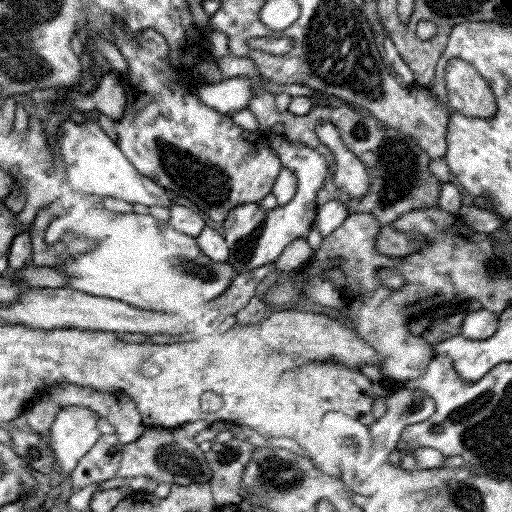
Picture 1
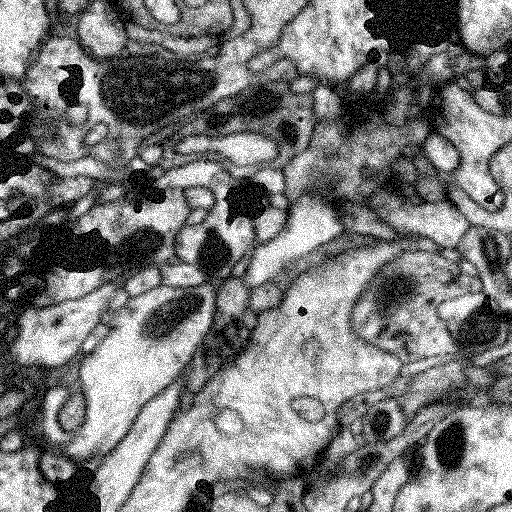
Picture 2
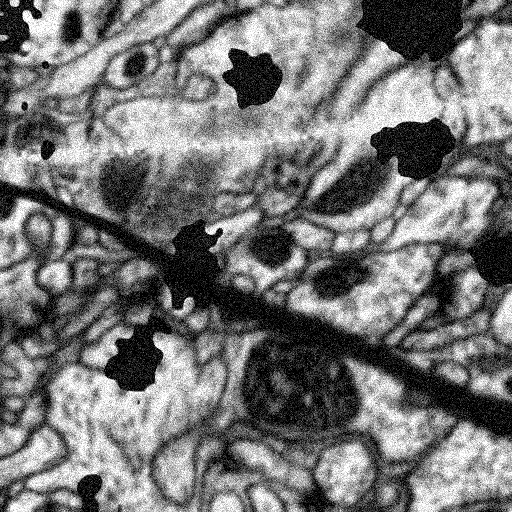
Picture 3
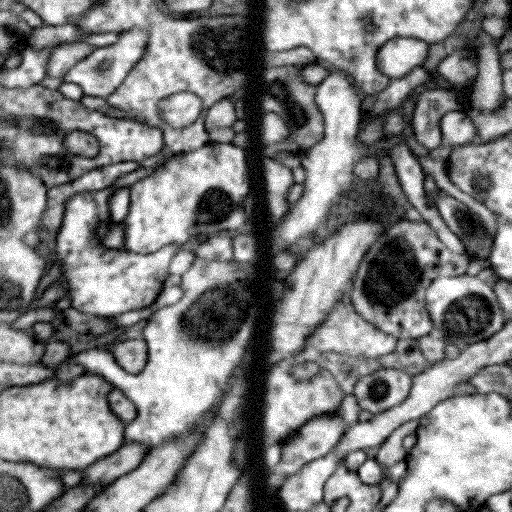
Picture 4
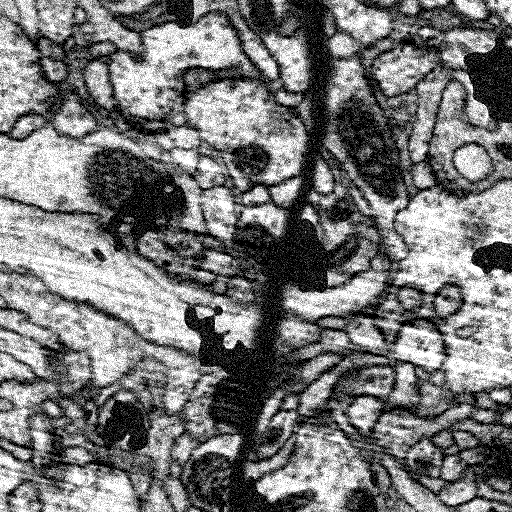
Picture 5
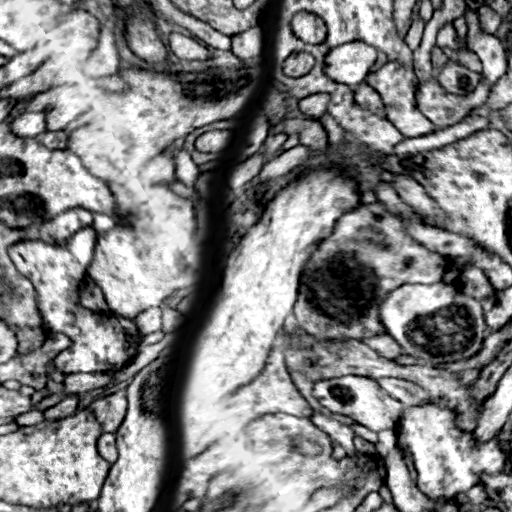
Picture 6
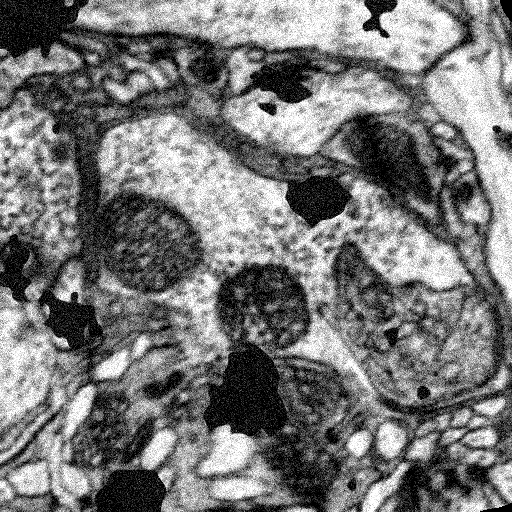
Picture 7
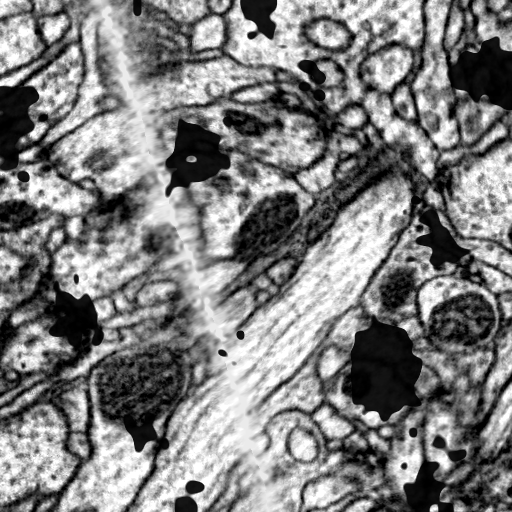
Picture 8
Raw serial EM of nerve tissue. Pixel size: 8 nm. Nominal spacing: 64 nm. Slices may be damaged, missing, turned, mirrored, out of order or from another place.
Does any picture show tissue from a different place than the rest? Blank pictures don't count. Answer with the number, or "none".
7

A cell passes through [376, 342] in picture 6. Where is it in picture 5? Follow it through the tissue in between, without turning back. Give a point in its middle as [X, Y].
[181, 450]

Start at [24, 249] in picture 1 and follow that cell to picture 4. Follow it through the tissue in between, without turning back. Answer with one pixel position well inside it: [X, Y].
[125, 408]

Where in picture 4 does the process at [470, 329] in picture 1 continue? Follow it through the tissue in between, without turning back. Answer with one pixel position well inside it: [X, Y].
[457, 129]

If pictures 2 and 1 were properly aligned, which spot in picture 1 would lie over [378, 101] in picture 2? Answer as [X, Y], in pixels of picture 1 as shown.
[490, 247]

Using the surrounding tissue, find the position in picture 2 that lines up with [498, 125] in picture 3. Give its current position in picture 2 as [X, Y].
[22, 423]

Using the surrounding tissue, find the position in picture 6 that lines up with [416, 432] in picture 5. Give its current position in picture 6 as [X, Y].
[433, 83]

